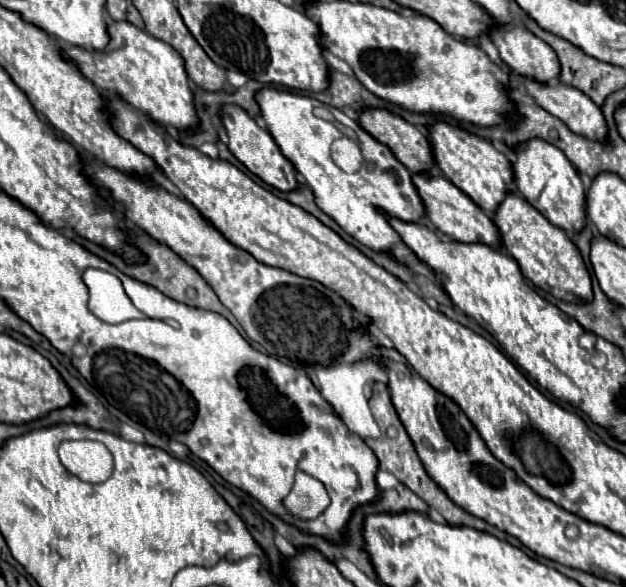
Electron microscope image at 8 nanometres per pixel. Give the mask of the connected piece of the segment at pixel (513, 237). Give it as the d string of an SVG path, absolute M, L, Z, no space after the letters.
M507 195L505 201L495 211L495 225L501 231L503 247L515 257L519 263L523 275L539 289L547 291L549 295L573 303L573 297L577 301L589 301L593 299L591 289L591 275L589 269L581 257L581 251L577 245L569 239L569 235L551 225L535 207L531 207L525 199L519 195Z

